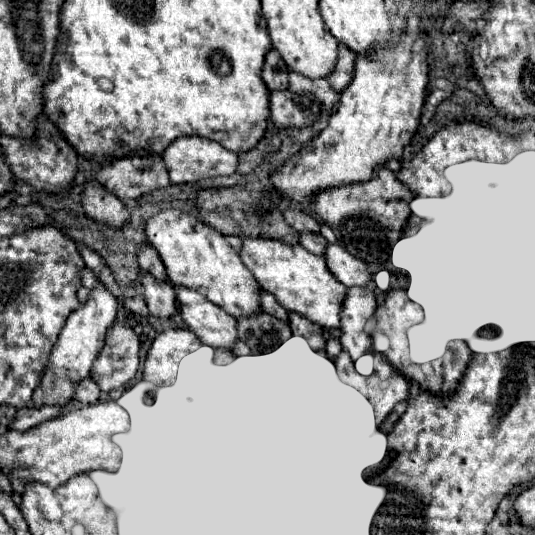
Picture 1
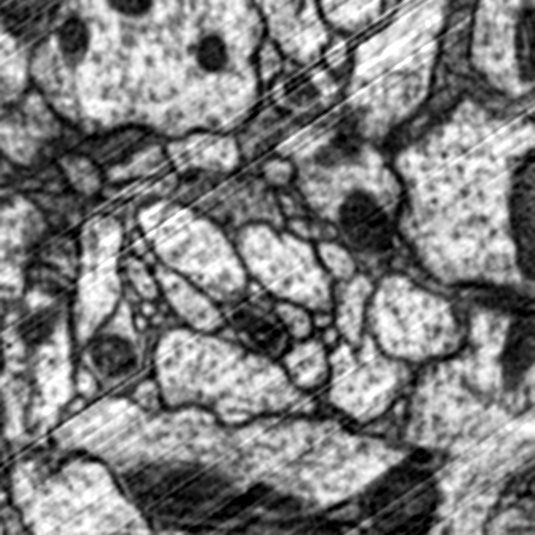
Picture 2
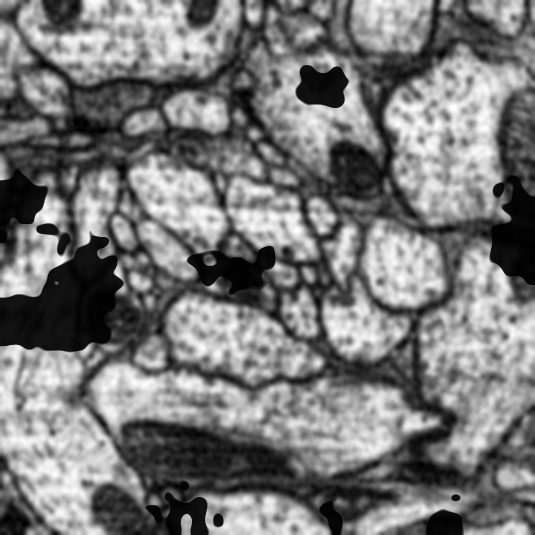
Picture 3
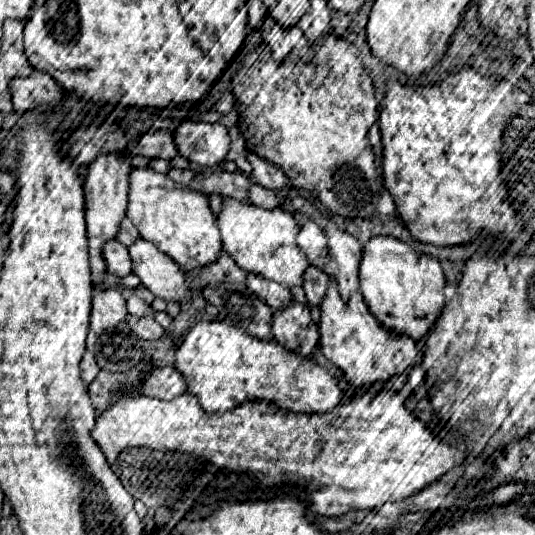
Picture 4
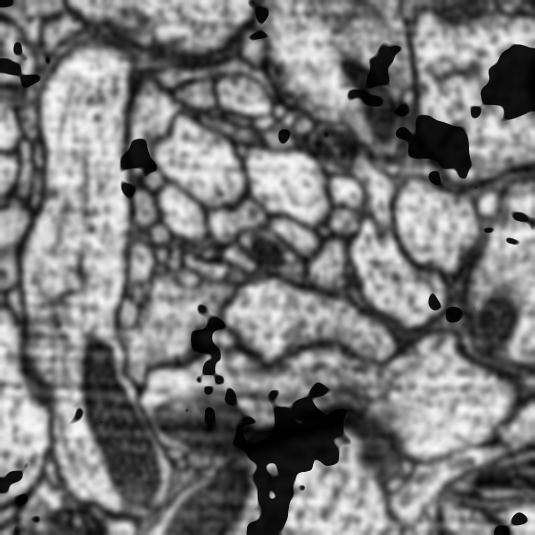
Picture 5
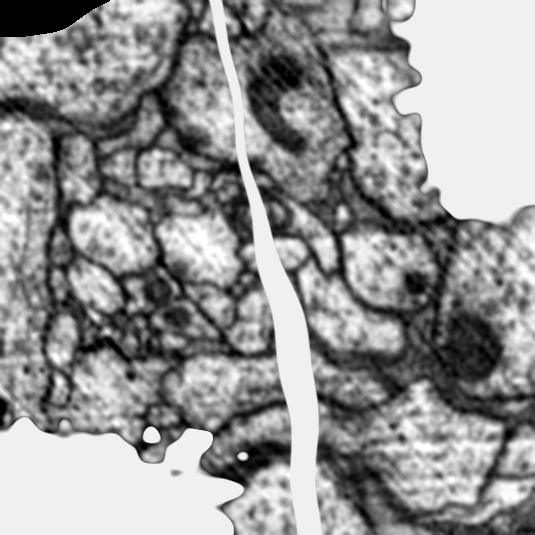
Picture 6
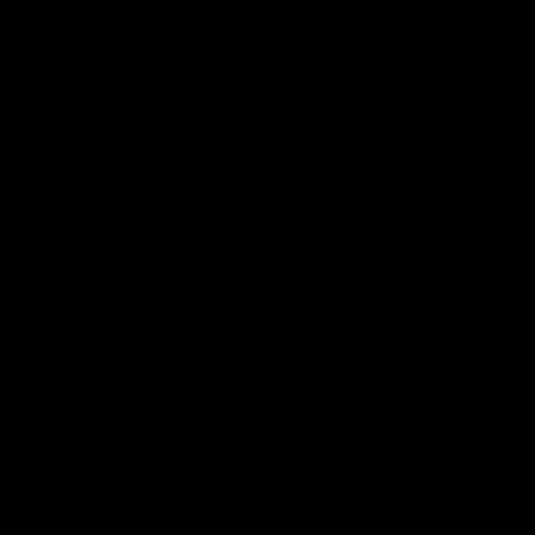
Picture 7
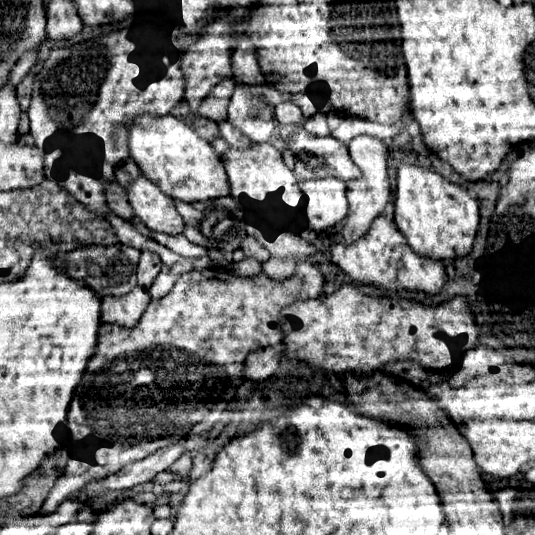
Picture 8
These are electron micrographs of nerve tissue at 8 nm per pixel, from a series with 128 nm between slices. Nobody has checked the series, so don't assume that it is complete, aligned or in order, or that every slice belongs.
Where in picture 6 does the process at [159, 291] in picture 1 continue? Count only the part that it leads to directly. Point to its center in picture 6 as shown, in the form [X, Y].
[58, 286]

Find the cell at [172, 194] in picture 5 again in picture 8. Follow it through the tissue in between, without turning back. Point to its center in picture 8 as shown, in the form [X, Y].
[158, 211]

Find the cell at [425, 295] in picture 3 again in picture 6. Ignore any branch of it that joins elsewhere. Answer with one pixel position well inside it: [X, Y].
[392, 270]

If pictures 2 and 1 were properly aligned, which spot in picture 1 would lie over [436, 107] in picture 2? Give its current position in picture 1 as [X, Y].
[436, 107]

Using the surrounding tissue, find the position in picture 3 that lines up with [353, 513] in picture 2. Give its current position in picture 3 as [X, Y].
[353, 476]

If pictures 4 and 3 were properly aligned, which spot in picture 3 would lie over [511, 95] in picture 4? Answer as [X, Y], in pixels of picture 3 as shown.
[504, 56]

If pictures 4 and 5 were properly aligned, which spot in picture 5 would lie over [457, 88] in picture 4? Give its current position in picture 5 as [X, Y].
[494, 44]

